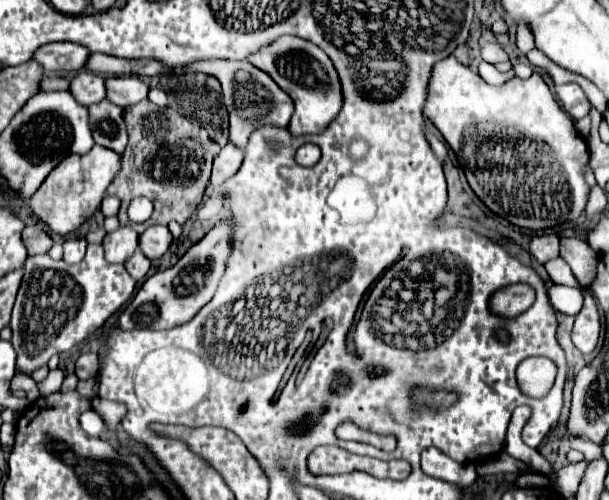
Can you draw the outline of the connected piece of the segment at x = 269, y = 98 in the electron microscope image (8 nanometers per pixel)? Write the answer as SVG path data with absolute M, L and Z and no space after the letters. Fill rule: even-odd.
M197 61L183 71L193 69L193 71L205 71L209 75L215 75L219 83L223 85L223 97L225 97L225 107L229 111L229 141L245 149L249 135L261 127L261 125L277 125L277 127L287 127L291 115L293 115L293 101L291 97L261 69L253 67L249 61ZM233 99L243 99L245 103L233 103Z

